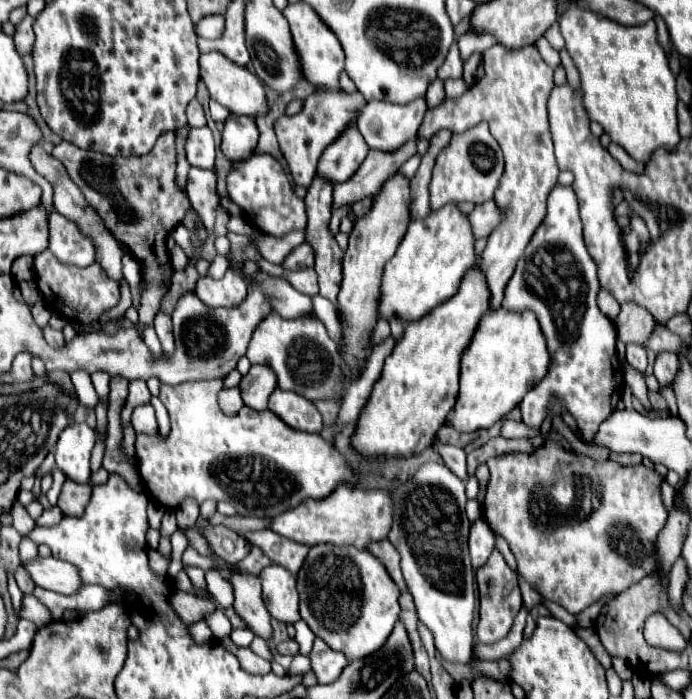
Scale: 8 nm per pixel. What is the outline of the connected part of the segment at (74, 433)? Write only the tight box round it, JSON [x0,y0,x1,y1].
[55,424,95,482]

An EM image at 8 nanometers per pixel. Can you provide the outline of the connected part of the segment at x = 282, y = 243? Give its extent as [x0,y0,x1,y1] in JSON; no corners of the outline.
[253,230,303,264]

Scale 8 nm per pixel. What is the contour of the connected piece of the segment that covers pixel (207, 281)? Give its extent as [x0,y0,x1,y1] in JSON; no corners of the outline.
[195,270,247,308]

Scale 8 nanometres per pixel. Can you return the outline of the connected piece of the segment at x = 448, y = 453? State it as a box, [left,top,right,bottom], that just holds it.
[433,440,469,480]

